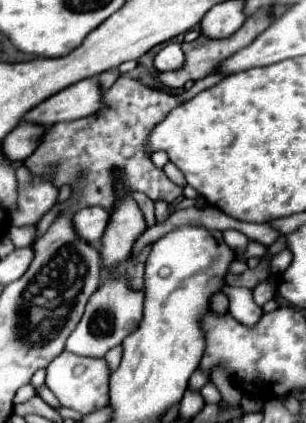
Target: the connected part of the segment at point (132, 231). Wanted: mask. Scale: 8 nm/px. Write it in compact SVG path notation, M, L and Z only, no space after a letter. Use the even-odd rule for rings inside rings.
M118 186L118 194L122 196L116 210L110 216L108 228L102 238L102 258L106 266L116 266L122 262L136 242L136 238L146 230L142 210L134 204L130 192Z

